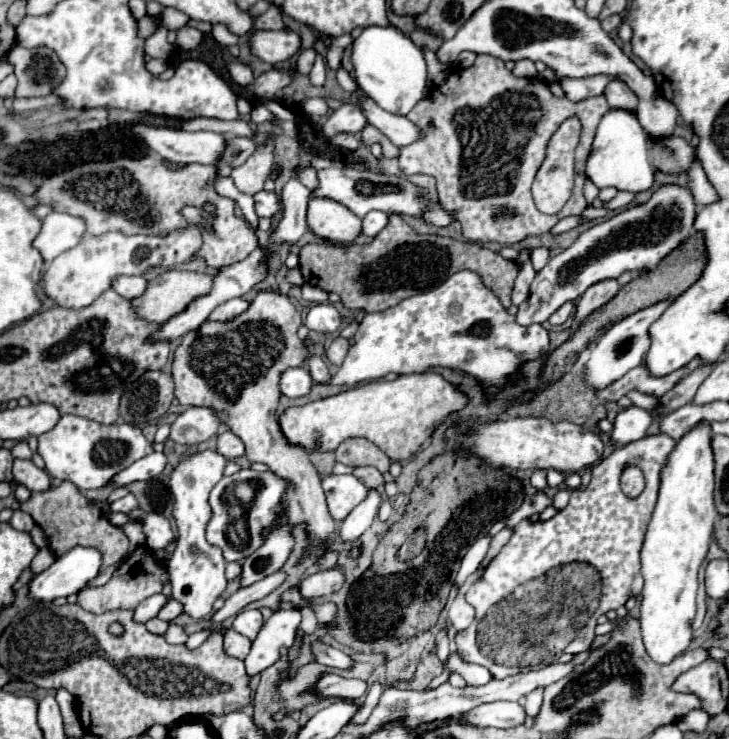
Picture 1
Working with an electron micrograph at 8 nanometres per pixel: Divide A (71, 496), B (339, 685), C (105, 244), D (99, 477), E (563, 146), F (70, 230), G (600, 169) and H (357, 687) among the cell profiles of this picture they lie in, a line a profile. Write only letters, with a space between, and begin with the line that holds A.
A
B H
C
D
E
F
G

